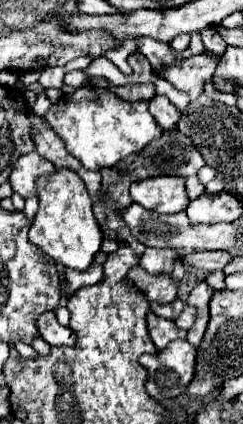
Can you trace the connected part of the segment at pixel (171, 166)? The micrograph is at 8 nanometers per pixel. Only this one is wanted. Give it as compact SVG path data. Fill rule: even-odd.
M165 130L163 136L159 140L155 140L155 144L149 144L143 152L139 152L139 156L131 156L131 160L123 160L123 164L117 164L115 168L105 168L101 172L103 192L111 192L111 200L117 200L119 204L131 204L129 184L133 184L135 180L143 180L143 178L159 176L159 174L183 176L183 178L195 176L201 166L205 166L205 160L201 158L199 150L193 146L191 138L187 138L181 132L173 134L173 132Z

